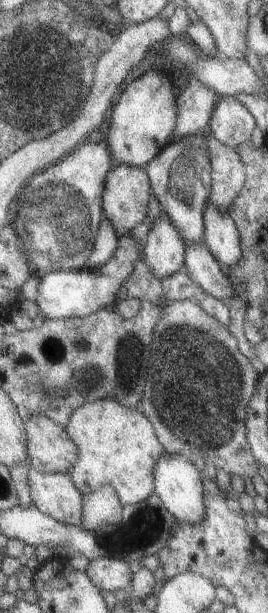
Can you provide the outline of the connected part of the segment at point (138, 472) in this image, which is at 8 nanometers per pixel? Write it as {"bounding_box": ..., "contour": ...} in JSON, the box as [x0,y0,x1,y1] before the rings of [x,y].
{"bounding_box":[65,399,165,506],"contour":[[[98,399],[73,412],[65,428],[79,452],[75,466],[68,472],[79,493],[85,495],[103,484],[111,484],[123,506],[142,503],[153,494],[155,464],[163,460],[165,448],[155,435],[153,424],[138,407]]]}

